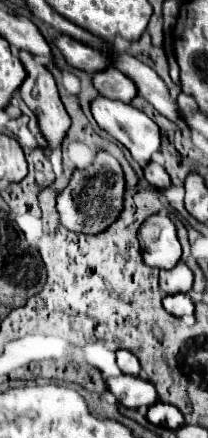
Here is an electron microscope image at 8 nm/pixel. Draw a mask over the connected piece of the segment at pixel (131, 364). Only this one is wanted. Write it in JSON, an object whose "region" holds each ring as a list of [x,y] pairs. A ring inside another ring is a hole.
{"region":[[[118,350],[118,352],[116,352],[116,360],[118,360],[118,368],[120,368],[124,374],[138,376],[140,364],[138,364],[138,358],[136,358],[132,352],[128,352],[128,350]]]}

